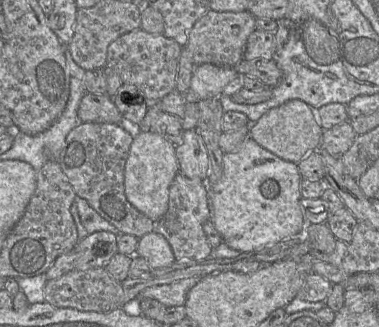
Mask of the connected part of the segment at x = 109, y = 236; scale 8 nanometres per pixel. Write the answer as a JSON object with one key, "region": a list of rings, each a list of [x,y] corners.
{"region":[[[98,231],[79,240],[73,249],[76,252],[74,269],[84,271],[104,267],[118,252],[117,236],[112,232]]]}

